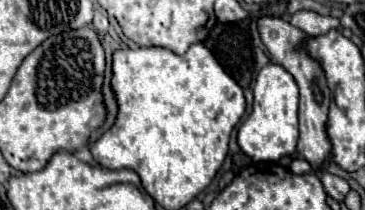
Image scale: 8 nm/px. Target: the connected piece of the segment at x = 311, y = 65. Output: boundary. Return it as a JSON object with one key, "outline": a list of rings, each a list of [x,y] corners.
{"outline":[[[272,16],[260,18],[258,28],[260,28],[262,42],[266,44],[272,60],[276,64],[282,64],[294,76],[294,80],[300,88],[300,112],[298,112],[298,116],[300,116],[300,140],[296,146],[296,154],[302,154],[312,164],[312,168],[320,168],[324,162],[328,162],[328,154],[330,154],[330,142],[326,136],[330,90],[326,84],[322,64],[318,60],[314,60],[306,50],[306,42],[312,36],[308,36],[300,28],[294,28],[290,22],[282,20],[282,18],[272,18]]]}

